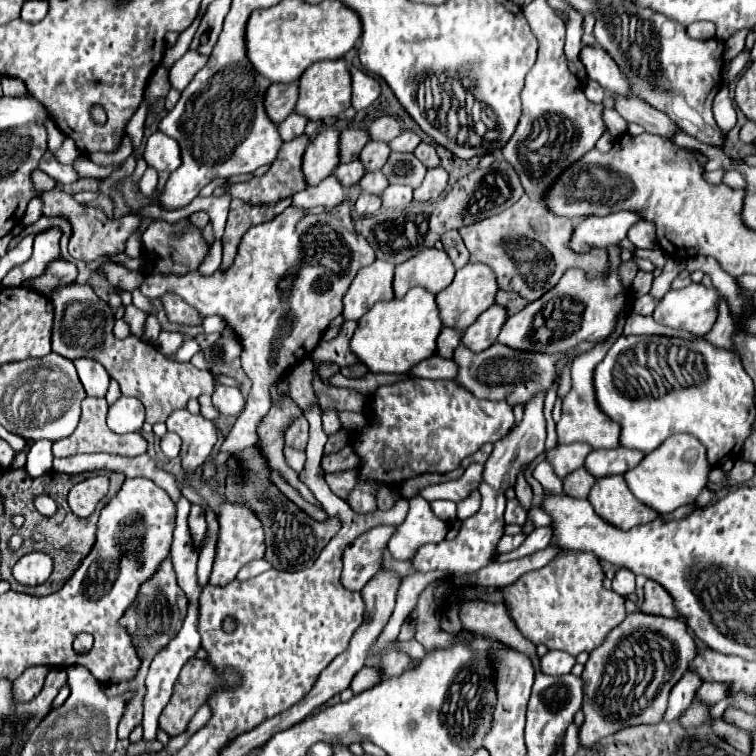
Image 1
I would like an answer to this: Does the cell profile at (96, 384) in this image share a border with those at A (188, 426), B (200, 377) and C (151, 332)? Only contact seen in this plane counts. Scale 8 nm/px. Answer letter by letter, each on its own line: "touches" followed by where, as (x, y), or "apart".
A: apart
B: touches (98, 361)
C: apart

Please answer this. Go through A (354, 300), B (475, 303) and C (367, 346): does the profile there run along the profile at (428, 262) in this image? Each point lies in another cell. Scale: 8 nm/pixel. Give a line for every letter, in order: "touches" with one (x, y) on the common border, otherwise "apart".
A: touches (392, 282)
B: touches (449, 285)
C: touches (414, 286)

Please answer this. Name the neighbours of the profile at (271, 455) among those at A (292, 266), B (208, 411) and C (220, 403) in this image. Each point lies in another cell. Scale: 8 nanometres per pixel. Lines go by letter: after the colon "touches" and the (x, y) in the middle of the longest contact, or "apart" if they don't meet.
A: touches (259, 421)
B: apart
C: apart

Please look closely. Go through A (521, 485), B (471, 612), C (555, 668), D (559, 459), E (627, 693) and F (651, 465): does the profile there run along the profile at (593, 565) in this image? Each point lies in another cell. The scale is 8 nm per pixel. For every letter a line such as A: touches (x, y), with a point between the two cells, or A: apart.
A: apart
B: touches (522, 634)
C: touches (563, 651)
D: apart
E: touches (608, 632)
F: apart

